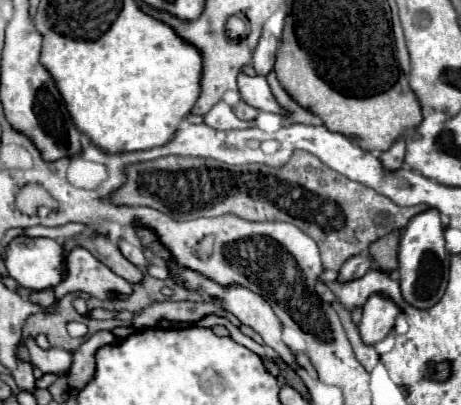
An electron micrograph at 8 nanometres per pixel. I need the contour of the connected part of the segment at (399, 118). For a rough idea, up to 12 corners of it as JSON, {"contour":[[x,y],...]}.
{"contour":[[293,34],[275,60],[281,86],[325,126],[385,152],[423,122],[405,82],[349,98],[317,76]]}

